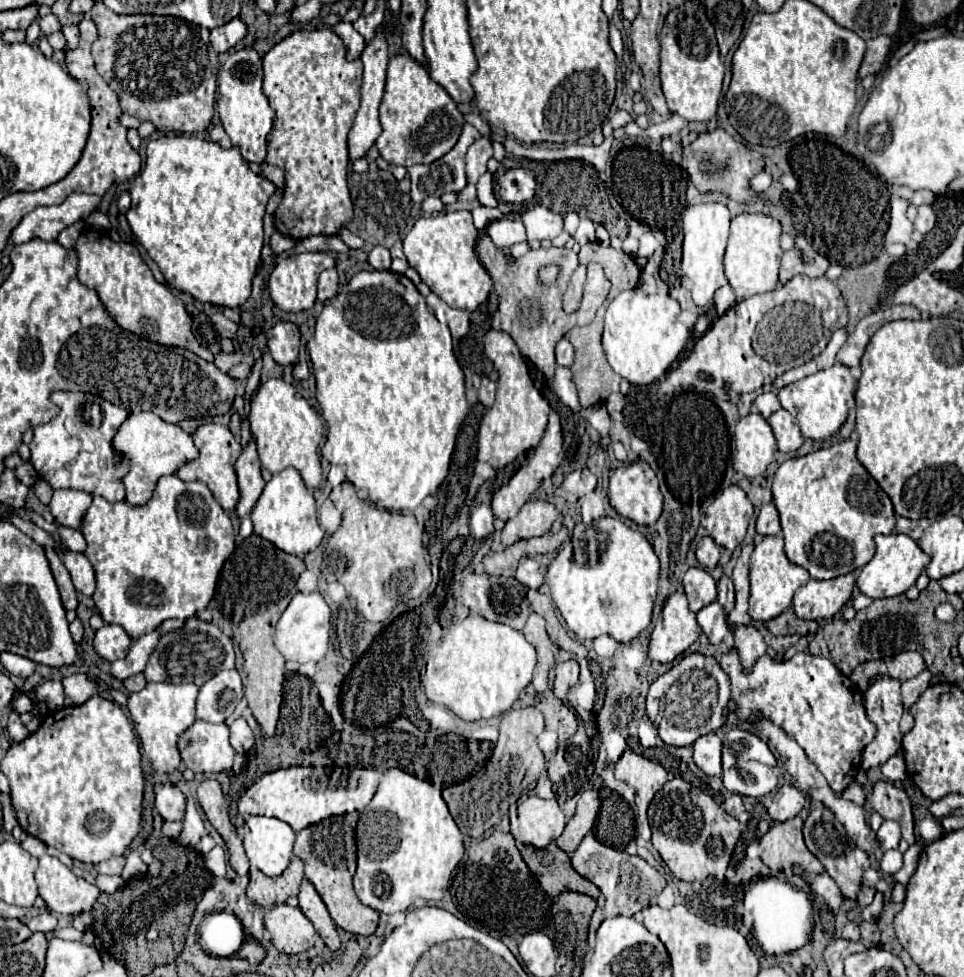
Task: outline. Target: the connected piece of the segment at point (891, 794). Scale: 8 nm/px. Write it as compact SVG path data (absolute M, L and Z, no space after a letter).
M879 780L873 786L873 794L871 794L869 802L871 802L871 808L875 812L879 812L883 818L899 822L903 838L909 844L915 842L911 802L909 802L909 796L905 794L903 788L897 788L891 782L887 782L887 780Z

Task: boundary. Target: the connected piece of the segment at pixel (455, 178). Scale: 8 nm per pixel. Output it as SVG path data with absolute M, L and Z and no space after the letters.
M465 124L459 142L451 152L431 164L415 164L409 168L411 176L411 200L421 202L425 196L441 196L445 192L459 192L465 180L465 152L481 138L473 124Z

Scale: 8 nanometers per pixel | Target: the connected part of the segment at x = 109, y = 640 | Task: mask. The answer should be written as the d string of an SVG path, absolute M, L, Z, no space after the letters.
M115 624L101 626L93 638L95 652L107 662L125 658L129 652L129 646L131 646L131 638L127 636L127 632L121 626L115 626Z

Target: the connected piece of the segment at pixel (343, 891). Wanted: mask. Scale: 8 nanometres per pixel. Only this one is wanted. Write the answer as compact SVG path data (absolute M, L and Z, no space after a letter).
M333 816L327 820L321 820L317 824L311 824L297 832L295 850L293 850L303 862L305 862L305 878L313 882L321 898L325 900L325 906L333 918L333 922L351 932L369 936L377 930L379 924L379 912L373 908L361 904L361 900L355 896L353 890L353 862L357 860L357 848L355 848L355 826L345 820L345 816Z

